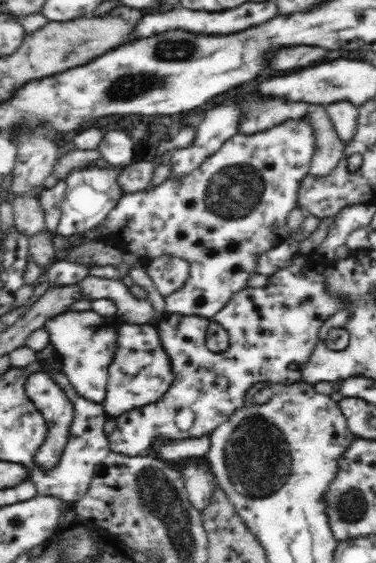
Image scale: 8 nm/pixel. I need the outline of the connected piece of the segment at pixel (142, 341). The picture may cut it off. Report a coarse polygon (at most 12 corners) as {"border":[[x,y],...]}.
{"border":[[151,325],[118,327],[109,417],[157,402],[171,365]]}

